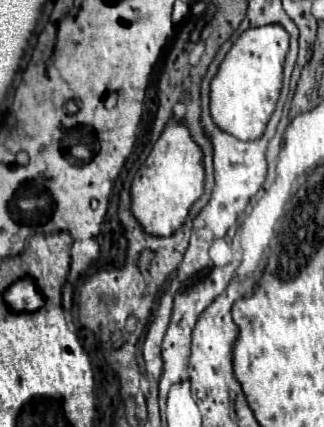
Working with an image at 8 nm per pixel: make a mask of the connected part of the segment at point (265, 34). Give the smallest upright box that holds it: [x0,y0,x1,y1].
[209,25,289,141]

